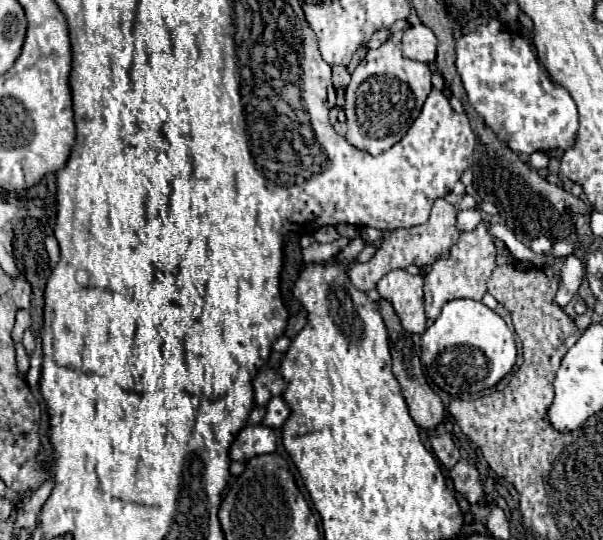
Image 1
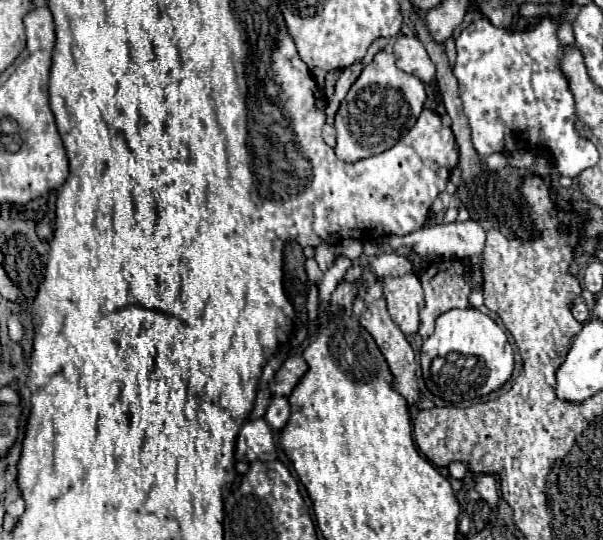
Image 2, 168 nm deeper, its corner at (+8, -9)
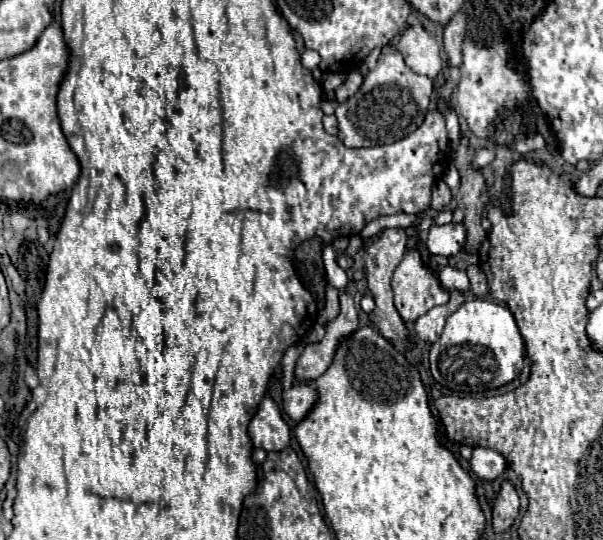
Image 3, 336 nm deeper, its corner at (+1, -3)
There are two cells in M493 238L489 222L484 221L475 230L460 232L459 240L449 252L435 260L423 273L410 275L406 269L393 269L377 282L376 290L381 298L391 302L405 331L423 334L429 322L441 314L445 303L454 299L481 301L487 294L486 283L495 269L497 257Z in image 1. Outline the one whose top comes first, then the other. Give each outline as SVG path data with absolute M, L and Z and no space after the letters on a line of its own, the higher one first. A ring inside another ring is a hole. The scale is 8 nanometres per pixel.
M484 221L477 229L460 232L457 243L431 266L423 271L424 276L424 311L429 322L435 321L441 314L445 303L454 299L473 299L481 301L487 294L487 281L496 266L497 249L490 235L489 222Z
M393 269L377 282L380 297L390 301L405 331L423 334L429 320L424 311L423 273L410 275L406 269Z

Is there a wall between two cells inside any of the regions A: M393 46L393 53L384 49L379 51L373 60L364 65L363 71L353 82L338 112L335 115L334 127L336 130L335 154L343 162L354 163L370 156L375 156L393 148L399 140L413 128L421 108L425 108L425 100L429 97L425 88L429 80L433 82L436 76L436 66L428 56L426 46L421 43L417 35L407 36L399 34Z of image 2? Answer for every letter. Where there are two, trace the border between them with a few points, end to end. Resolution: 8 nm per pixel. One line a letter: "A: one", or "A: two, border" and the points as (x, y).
A: two, border (393, 52), (395, 63), (401, 69), (418, 77), (427, 84)

